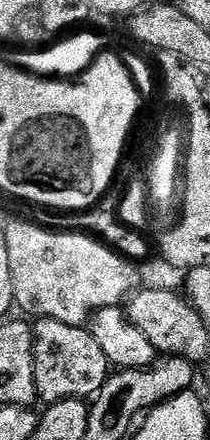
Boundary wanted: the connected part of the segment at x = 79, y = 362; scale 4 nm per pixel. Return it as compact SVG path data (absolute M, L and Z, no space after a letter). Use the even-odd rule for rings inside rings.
M41 318L36 321L37 325L32 325L33 334L33 365L35 366L35 386L37 395L42 401L52 402L54 400L80 400L82 398L92 398L96 396L105 381L111 375L111 365L109 359L99 350L99 342L95 342L93 333L88 327L59 322Z

